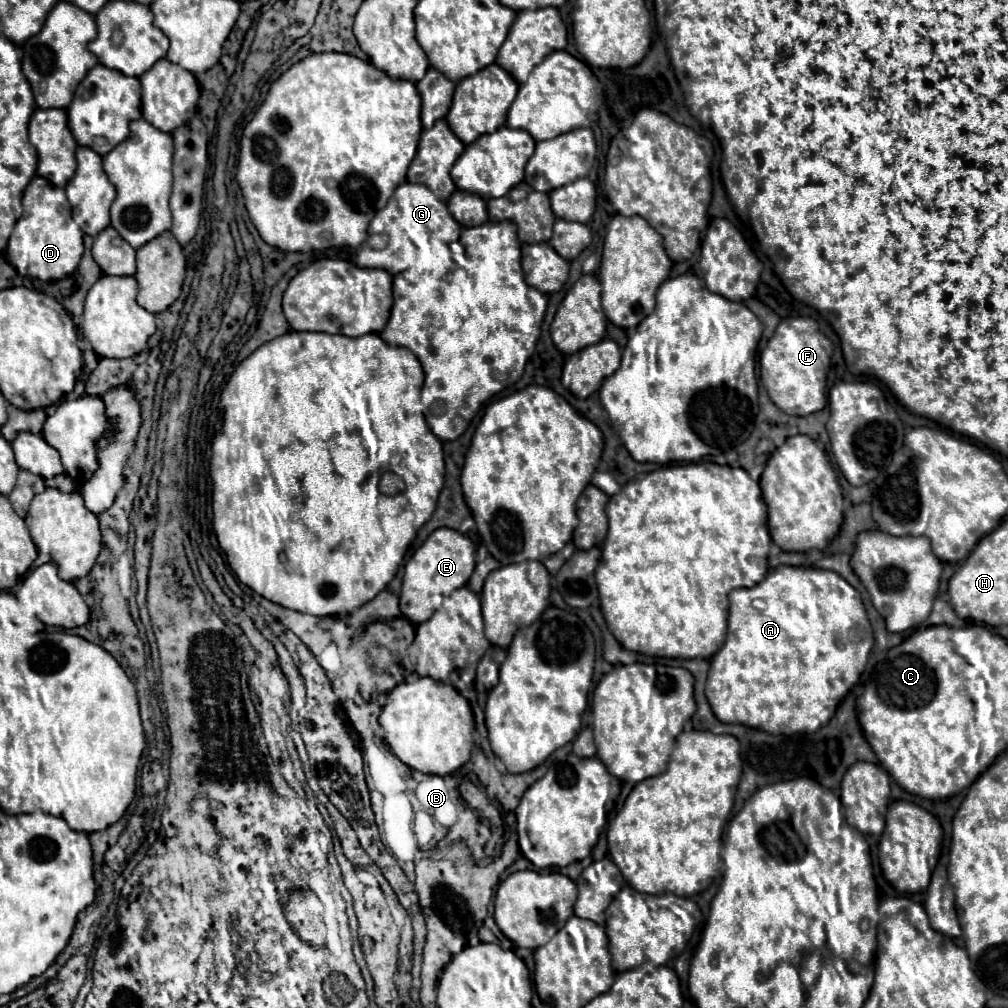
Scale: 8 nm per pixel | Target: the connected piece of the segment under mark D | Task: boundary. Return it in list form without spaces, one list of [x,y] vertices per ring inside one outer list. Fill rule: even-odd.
[[[35,176],[23,194],[23,216],[17,220],[7,244],[7,260],[21,276],[39,280],[61,280],[77,268],[83,254],[83,232],[71,218],[71,206],[65,190],[49,184],[49,180]]]

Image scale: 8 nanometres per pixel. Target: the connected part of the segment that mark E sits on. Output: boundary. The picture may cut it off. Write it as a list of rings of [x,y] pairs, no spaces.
[[[437,528],[425,542],[423,542],[423,546],[411,556],[411,560],[407,562],[407,566],[405,566],[405,576],[403,576],[403,588],[401,588],[401,612],[413,622],[413,624],[416,625],[416,634],[417,636],[417,626],[419,624],[423,624],[429,616],[433,616],[437,610],[441,610],[441,606],[443,606],[443,600],[451,594],[451,592],[455,592],[457,588],[461,588],[461,586],[465,586],[467,582],[469,582],[469,578],[471,578],[471,575],[473,574],[473,568],[475,568],[475,544],[467,538],[467,536],[463,536],[463,534],[459,534],[457,530],[451,530],[451,528]]]

